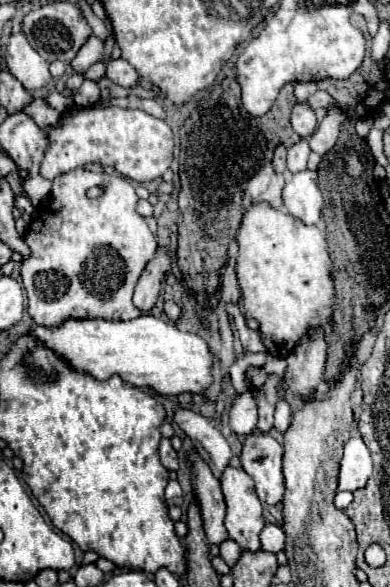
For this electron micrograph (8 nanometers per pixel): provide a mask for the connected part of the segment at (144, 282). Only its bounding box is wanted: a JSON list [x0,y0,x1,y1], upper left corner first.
[133,248,173,310]

